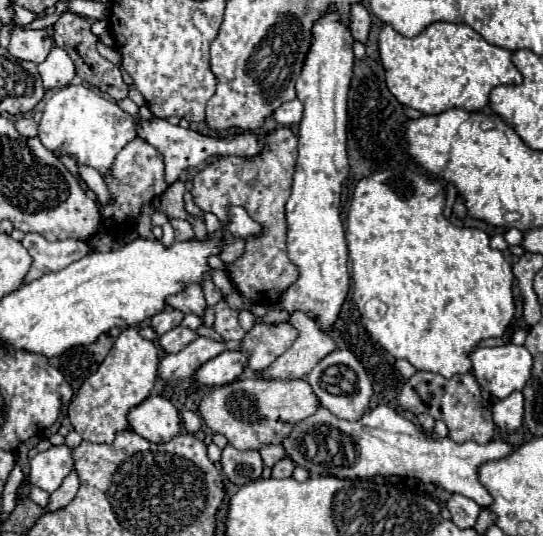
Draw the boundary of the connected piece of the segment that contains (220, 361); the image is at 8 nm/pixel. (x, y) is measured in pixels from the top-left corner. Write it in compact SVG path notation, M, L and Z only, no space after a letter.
M224 350L216 358L208 360L198 372L196 372L196 382L204 386L222 386L230 384L236 378L244 374L244 368L248 364L250 352L248 350Z

